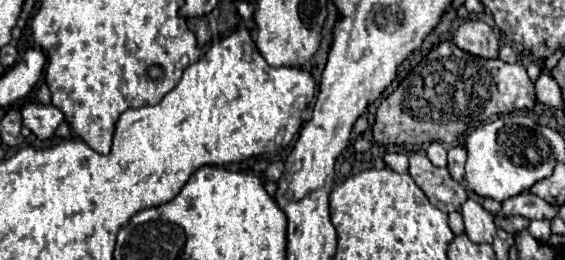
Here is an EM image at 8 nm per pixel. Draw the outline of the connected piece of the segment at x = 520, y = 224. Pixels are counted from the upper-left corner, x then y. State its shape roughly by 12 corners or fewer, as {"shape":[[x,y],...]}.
{"shape":[[523,216],[495,218],[497,228],[517,234],[529,226]]}

